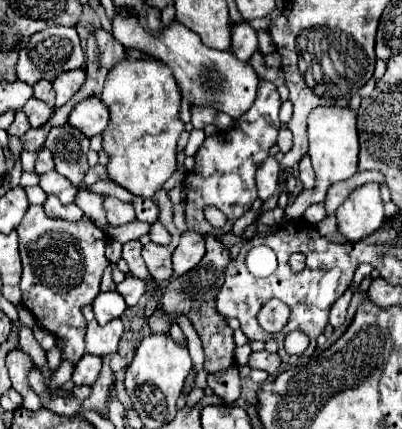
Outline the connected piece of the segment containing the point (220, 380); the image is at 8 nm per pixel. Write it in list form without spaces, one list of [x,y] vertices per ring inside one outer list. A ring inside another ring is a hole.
[[[230,366],[230,370],[224,370],[222,374],[208,374],[208,386],[226,400],[226,404],[232,404],[240,396],[240,374],[236,366]]]

